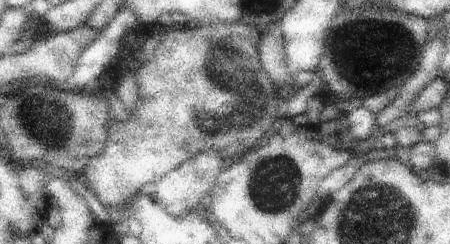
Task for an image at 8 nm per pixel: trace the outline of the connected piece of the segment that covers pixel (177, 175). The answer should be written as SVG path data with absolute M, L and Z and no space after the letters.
M203 150L195 158L185 160L175 170L167 172L161 178L161 182L157 182L155 196L165 206L169 216L185 216L187 212L197 210L199 206L203 206L209 200L209 192L211 192L217 176L225 170L225 166L227 166L227 160L221 158L221 154L217 150Z

